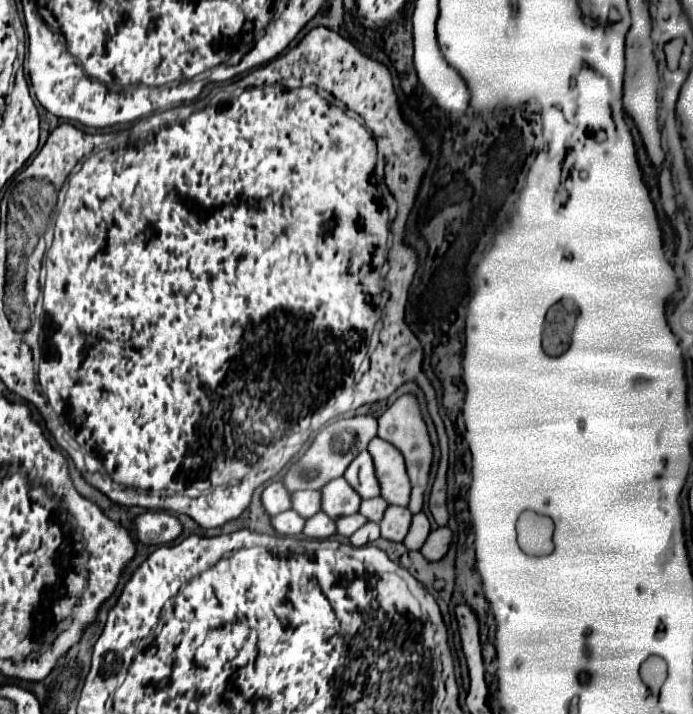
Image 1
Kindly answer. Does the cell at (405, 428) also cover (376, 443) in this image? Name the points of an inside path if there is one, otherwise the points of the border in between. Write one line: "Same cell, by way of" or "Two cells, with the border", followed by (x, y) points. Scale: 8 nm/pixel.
Two cells, with the border (377, 436), (392, 443), (405, 457), (407, 472), (409, 473), (412, 486), (411, 499), (408, 506)

